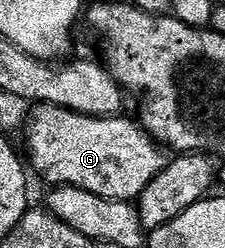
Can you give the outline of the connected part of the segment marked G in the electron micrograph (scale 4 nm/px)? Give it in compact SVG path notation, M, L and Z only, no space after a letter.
M34 104L29 109L29 115L26 118L24 125L24 133L26 132L26 148L30 151L30 160L28 156L28 164L31 169L35 168L44 179L47 180L47 185L61 186L67 184L73 188L80 190L88 190L88 194L96 194L100 198L108 198L109 200L128 200L131 202L137 201L141 196L142 191L148 186L148 182L152 182L152 178L156 178L156 174L160 174L160 170L166 167L168 160L164 155L163 149L158 141L153 140L148 133L142 131L141 127L133 119L125 120L125 115L119 114L116 116L85 116L79 112L72 112L67 108L52 106L51 104Z

